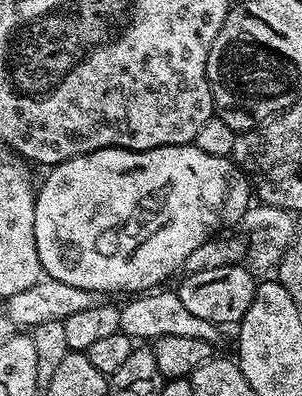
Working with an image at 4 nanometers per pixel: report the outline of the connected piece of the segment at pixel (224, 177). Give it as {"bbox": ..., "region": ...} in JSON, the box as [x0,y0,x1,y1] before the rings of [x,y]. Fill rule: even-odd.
{"bbox":[35,143,251,295],"region":[[[196,143],[191,145],[168,145],[134,151],[132,149],[100,149],[94,153],[84,153],[78,157],[67,159],[63,163],[52,166],[48,170],[45,182],[40,182],[36,190],[35,203],[35,247],[39,251],[39,263],[44,276],[59,279],[59,283],[71,283],[71,287],[83,287],[92,293],[108,295],[108,293],[121,293],[125,295],[140,295],[146,291],[158,288],[160,281],[165,281],[173,272],[184,266],[185,260],[191,251],[208,241],[214,240],[222,231],[224,225],[232,221],[240,222],[251,208],[251,181],[245,172],[233,160],[227,157],[207,155]]]}

